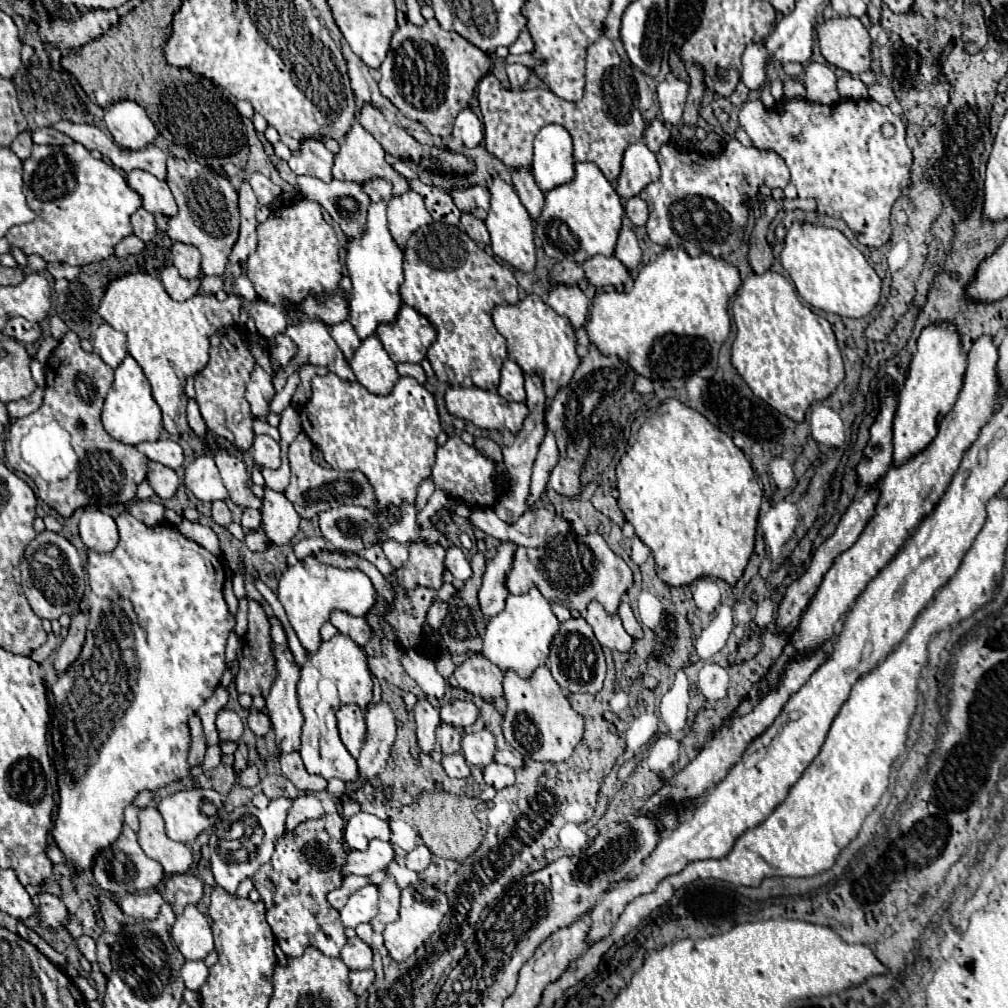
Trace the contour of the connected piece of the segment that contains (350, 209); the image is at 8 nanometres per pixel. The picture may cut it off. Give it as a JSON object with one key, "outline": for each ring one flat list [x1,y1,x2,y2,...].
{"outline":[[297,177,297,183,303,197,317,201,343,229,347,239,355,239,359,233,363,233,371,199,367,193,363,193,361,185,337,179,323,183,315,177]]}

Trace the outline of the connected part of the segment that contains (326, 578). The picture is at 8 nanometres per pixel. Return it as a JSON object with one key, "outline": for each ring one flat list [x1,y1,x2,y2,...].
{"outline":[[311,555,311,557,305,557,303,561,299,561,297,565,289,567,281,575,277,597,279,597,281,605,285,607,287,617,291,621,301,645,309,653,315,653,321,645,319,629,329,619,331,611,341,609,341,611,347,611,351,615,365,617,369,613,371,605,375,603,377,593,375,593,371,579,363,571,359,571,359,569,337,569,337,567,331,567,331,565,323,565]]}

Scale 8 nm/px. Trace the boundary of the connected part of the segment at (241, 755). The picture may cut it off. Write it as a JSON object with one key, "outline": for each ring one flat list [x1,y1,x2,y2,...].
{"outline":[[239,745,239,749,235,751,235,763,233,763,233,769,235,769,235,773,239,775,245,767,247,767,247,747,245,747,245,745]]}

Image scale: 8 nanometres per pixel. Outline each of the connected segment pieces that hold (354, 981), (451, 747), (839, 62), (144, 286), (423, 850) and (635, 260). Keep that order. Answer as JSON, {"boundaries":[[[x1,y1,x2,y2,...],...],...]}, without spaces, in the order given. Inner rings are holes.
{"boundaries":[[[365,969,365,971,351,971,351,983,349,989,359,997,367,991,367,987,375,981,375,971,373,969]],[[443,723,437,731,437,739,439,739,443,755,451,755,451,753,461,751,461,735,455,731,455,727]],[[833,17,817,27,817,37,821,53,831,65,851,75,871,71,873,41,857,17]],[[147,273,125,275,113,283,109,283,105,297,99,305,99,315,115,329,127,335,127,351,141,365,149,385,153,399,161,407,163,427,175,435,183,435,189,431,185,419,187,397,183,397,187,377,199,373,209,361,209,337,223,327,225,323,239,321,239,307,243,299,255,299,255,287,249,279,237,279,233,283,231,295,225,301,217,301,217,297,195,295,183,303,173,301,163,289,161,281]],[[425,845,415,847,413,851,407,853,407,867,421,873,423,869,427,869,427,865,431,863,431,851]],[[623,225,621,233,619,233,619,241,617,241,617,247,615,247,615,257,629,271,633,271,641,261,641,249,639,249,637,237,635,237,635,233,633,233,633,229,629,225]]]}

